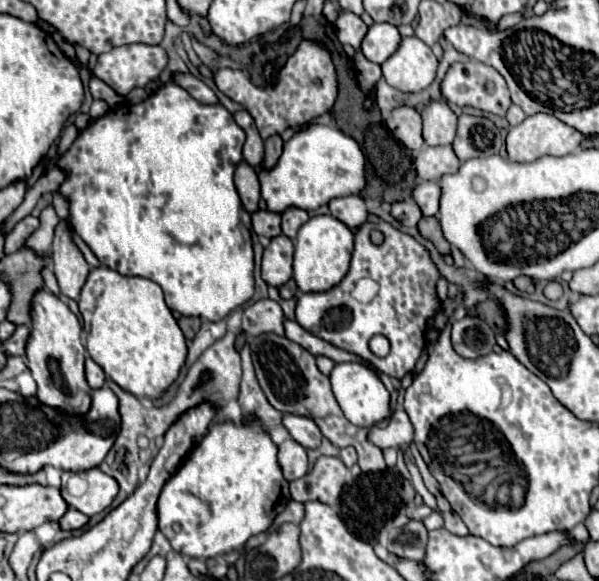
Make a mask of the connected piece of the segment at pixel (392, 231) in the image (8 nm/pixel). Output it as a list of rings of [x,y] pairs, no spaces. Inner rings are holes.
[[[365,222],[355,234],[355,252],[351,258],[351,268],[343,282],[327,292],[311,292],[301,294],[297,298],[297,324],[303,326],[313,336],[357,354],[379,370],[393,378],[403,378],[409,370],[415,368],[415,362],[425,344],[425,320],[439,312],[439,298],[435,294],[435,282],[439,280],[439,272],[433,266],[429,252],[411,236],[399,232],[387,222]],[[371,230],[381,230],[385,234],[385,242],[381,246],[371,244]],[[373,278],[379,282],[379,292],[369,304],[361,304],[351,298],[351,290],[357,280]],[[375,334],[383,334],[391,342],[391,352],[385,358],[377,358],[369,350],[369,340]]]

